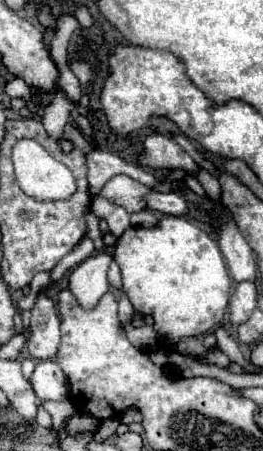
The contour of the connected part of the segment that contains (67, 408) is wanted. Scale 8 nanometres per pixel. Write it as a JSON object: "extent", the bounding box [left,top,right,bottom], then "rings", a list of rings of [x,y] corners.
{"extent":[44,399,76,429],"rings":[[[68,399],[62,401],[62,403],[48,401],[48,403],[44,403],[44,409],[52,415],[52,425],[54,425],[54,429],[58,429],[66,419],[70,419],[70,417],[76,413],[74,405],[72,405]]]}

